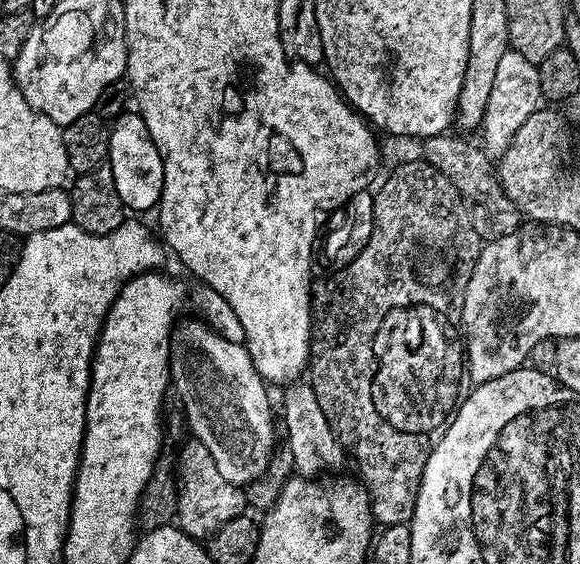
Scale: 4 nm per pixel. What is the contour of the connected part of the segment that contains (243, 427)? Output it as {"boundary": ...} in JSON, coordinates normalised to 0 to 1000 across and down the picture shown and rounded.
{"boundary":[[[350,567],[316,571],[297,587],[297,629],[290,640],[300,699],[303,691],[317,718],[324,755],[338,768],[333,770],[336,782],[362,794],[362,809],[369,809],[376,837],[383,837],[397,858],[426,863],[426,855],[441,855],[460,837],[462,810],[469,805],[469,713],[462,707],[464,686],[438,652],[426,613],[390,603],[390,596],[378,592]]]}

